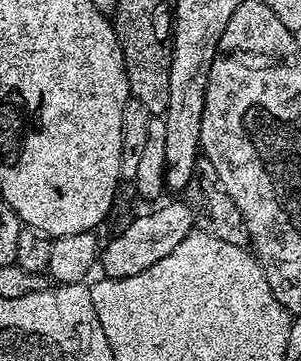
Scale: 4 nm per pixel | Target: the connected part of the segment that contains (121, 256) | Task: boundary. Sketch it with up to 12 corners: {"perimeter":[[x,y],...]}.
{"perimeter":[[186,200],[135,217],[101,249],[108,277],[141,275],[195,229]]}

